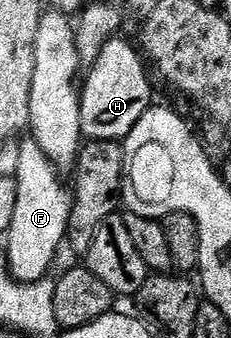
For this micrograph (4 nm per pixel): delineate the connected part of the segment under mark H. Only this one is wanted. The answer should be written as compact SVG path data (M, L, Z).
M117 35L103 46L99 57L93 65L88 66L86 73L89 74L85 77L85 86L82 84L79 89L81 136L89 141L120 142L132 131L135 123L143 119L143 115L155 101L153 89L149 86L149 77L145 74L146 66L138 50L133 50L122 37Z

